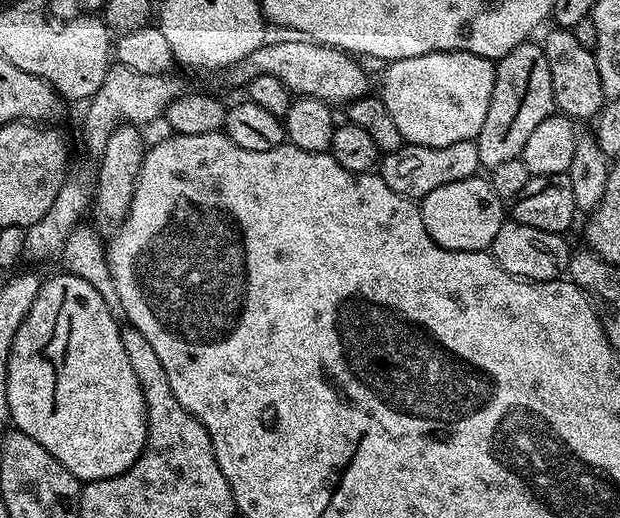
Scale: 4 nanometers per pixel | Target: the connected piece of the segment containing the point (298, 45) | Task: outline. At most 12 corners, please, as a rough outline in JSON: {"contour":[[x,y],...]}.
{"contour":[[271,40],[233,66],[242,87],[276,75],[291,94],[345,107],[371,92],[344,50]]}

